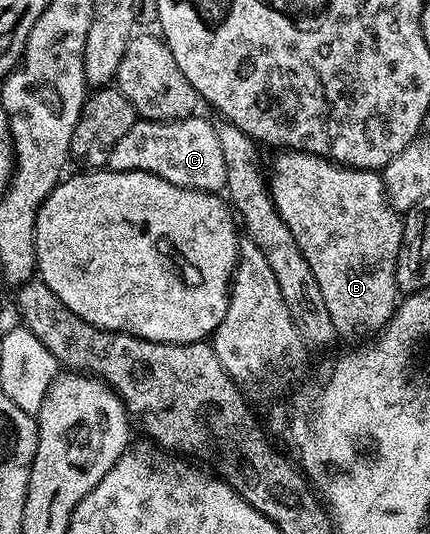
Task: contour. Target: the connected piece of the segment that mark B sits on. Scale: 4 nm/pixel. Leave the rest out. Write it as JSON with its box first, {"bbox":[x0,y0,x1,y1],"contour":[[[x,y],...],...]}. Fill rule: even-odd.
{"bbox":[268,151,404,335],"contour":[[[282,151],[278,158],[274,161],[274,170],[269,171],[268,173],[268,184],[270,190],[270,197],[274,201],[275,209],[279,213],[280,219],[284,221],[284,223],[288,227],[288,231],[292,233],[295,239],[295,243],[298,245],[299,251],[302,253],[304,259],[307,260],[308,267],[311,268],[312,275],[314,276],[314,281],[316,286],[320,289],[320,295],[323,296],[323,301],[325,307],[328,309],[328,313],[331,316],[331,321],[335,325],[337,332],[339,334],[343,333],[370,333],[366,335],[374,335],[379,331],[386,328],[386,325],[392,319],[392,315],[394,314],[396,306],[400,301],[400,294],[398,288],[396,287],[396,259],[398,258],[398,252],[400,251],[400,243],[402,242],[402,226],[404,224],[403,218],[399,216],[399,214],[394,212],[394,209],[390,206],[390,201],[386,197],[386,186],[382,184],[381,176],[377,172],[371,171],[369,169],[351,169],[344,165],[335,165],[334,162],[326,160],[324,157],[313,157],[310,153],[296,153],[293,151]]]}

